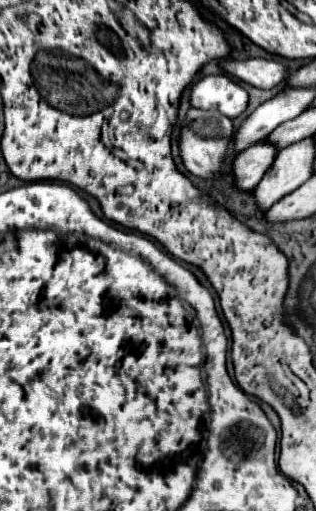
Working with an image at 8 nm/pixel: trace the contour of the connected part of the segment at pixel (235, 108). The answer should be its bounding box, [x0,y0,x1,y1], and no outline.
[190,74,250,120]

